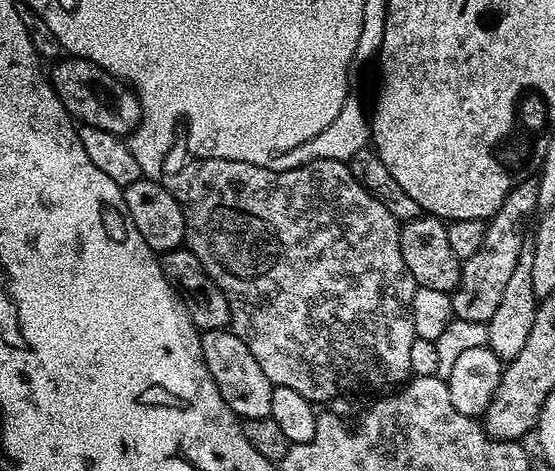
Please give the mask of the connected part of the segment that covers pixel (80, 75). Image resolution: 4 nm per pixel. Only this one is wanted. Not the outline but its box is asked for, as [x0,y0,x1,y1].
[51,56,141,136]

